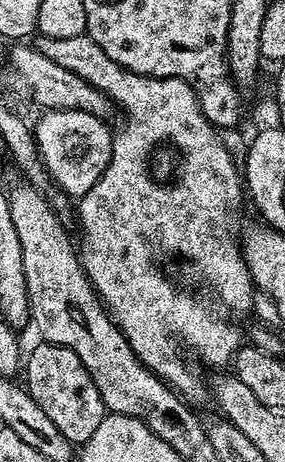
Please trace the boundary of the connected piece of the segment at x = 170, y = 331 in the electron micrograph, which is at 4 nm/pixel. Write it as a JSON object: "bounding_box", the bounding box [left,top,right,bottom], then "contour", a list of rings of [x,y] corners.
{"bounding_box":[34,33,254,405],"contour":[[[87,33],[78,37],[46,37],[42,34],[37,34],[34,39],[34,46],[37,51],[41,51],[46,57],[50,57],[50,61],[58,61],[58,65],[62,65],[62,69],[70,69],[70,73],[78,73],[78,77],[82,77],[82,81],[86,81],[90,85],[97,87],[106,98],[112,100],[117,108],[124,107],[124,111],[128,114],[128,123],[124,123],[112,136],[112,152],[110,153],[110,165],[102,173],[102,177],[98,177],[98,181],[94,181],[94,185],[85,195],[79,196],[80,211],[78,207],[78,219],[80,215],[80,243],[78,239],[78,254],[80,264],[83,265],[85,273],[88,275],[88,280],[92,282],[96,288],[97,296],[102,300],[107,312],[112,316],[116,326],[126,337],[126,341],[134,349],[137,359],[152,372],[158,379],[163,379],[181,399],[189,404],[197,405],[205,398],[209,398],[210,391],[204,383],[188,368],[188,363],[184,358],[187,355],[194,355],[201,359],[208,367],[220,367],[216,369],[224,369],[224,367],[233,362],[236,354],[239,353],[242,346],[240,340],[240,331],[228,319],[220,319],[220,315],[216,311],[211,311],[206,304],[200,299],[195,299],[188,291],[183,291],[180,287],[175,287],[170,280],[164,276],[164,271],[156,262],[163,255],[181,255],[184,259],[189,259],[190,262],[196,263],[198,270],[204,274],[204,279],[210,286],[216,290],[216,295],[229,307],[232,311],[248,311],[252,307],[252,291],[254,292],[254,282],[252,274],[248,268],[248,262],[244,259],[244,252],[240,249],[238,242],[238,226],[236,227],[235,215],[240,211],[240,202],[245,202],[246,187],[242,182],[242,171],[232,160],[229,144],[220,140],[220,132],[212,126],[202,109],[200,102],[196,96],[196,90],[186,81],[181,79],[155,79],[149,75],[139,75],[133,71],[128,71],[122,65],[118,65],[118,61],[110,61],[110,57],[106,57],[106,53],[102,49],[102,45],[94,42]]]}

